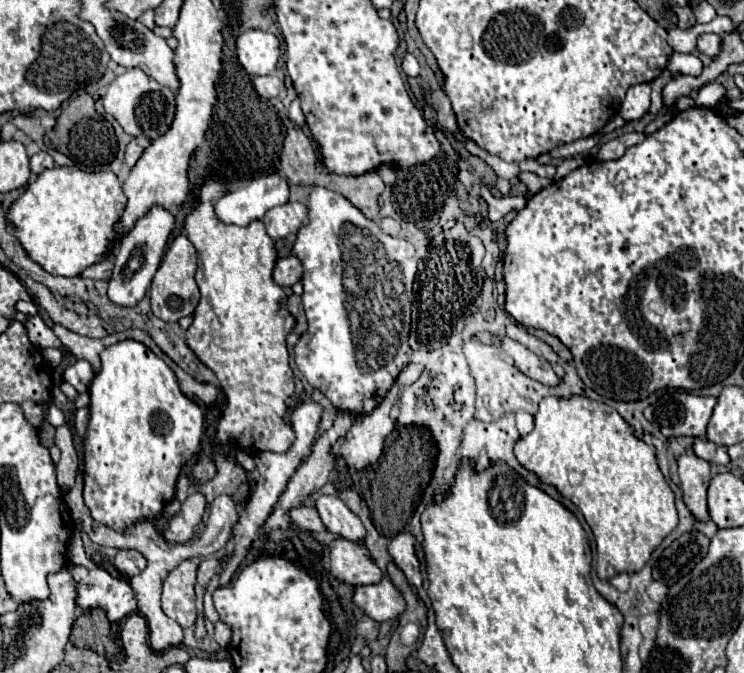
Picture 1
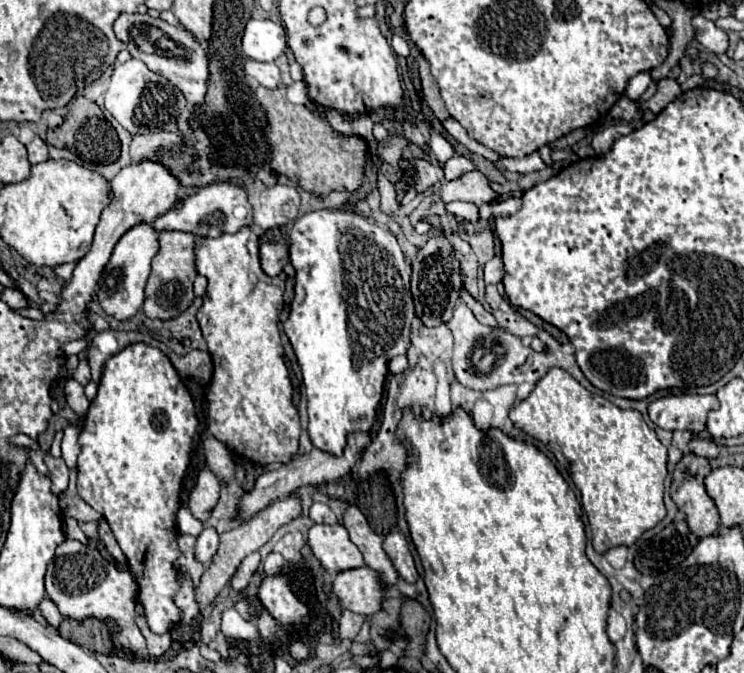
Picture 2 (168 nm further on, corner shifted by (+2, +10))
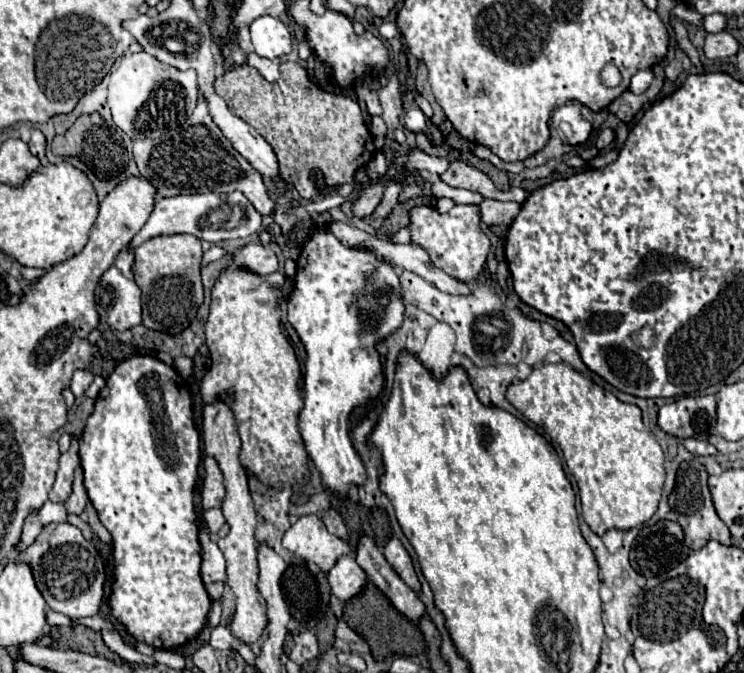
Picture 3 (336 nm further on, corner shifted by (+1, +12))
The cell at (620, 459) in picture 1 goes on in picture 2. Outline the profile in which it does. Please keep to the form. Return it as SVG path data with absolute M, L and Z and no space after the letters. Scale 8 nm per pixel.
M551 368L535 384L535 390L511 408L509 418L517 428L547 444L559 464L566 464L572 481L581 492L583 510L593 532L593 548L597 552L607 552L621 544L631 546L645 530L665 518L663 480L667 476L667 448L657 440L655 432L645 424L637 410L621 410L607 398L585 390L563 368Z

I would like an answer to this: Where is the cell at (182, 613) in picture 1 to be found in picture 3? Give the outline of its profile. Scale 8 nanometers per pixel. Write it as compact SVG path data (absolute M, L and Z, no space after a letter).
M212 508L212 510L204 512L204 522L206 522L206 528L210 530L210 534L218 534L218 530L222 528L222 524L226 520L224 520L220 508Z

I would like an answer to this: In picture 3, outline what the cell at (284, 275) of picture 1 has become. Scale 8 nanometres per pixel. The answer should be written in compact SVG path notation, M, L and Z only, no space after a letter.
M248 244L238 250L232 260L236 266L246 266L260 276L268 276L278 270L278 258L272 248L264 244Z

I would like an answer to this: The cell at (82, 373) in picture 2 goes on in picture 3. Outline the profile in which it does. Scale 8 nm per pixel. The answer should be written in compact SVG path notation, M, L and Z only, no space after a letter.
M76 370L72 376L72 384L70 390L74 392L74 396L82 396L84 390L94 382L94 374L90 370Z

